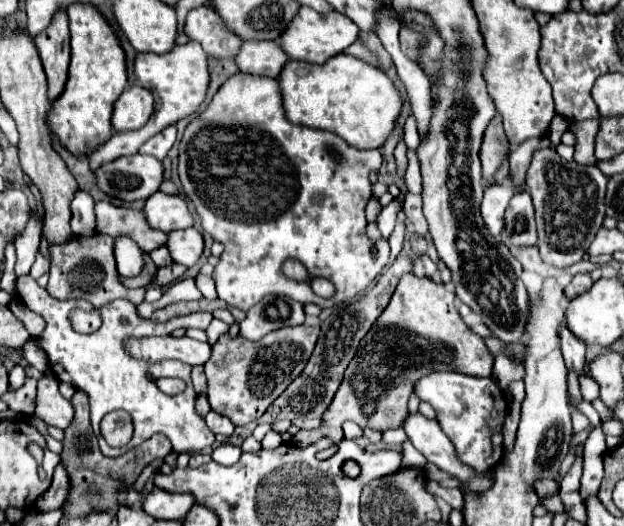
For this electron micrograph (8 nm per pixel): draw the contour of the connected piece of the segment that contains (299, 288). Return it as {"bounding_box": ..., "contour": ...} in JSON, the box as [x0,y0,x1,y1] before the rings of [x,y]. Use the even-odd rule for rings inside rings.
{"bounding_box":[178,73,390,311],"contour":[[[248,73],[232,75],[218,89],[206,111],[190,121],[178,149],[178,175],[182,189],[194,201],[202,219],[202,227],[216,241],[224,243],[224,253],[220,255],[220,263],[214,269],[214,281],[218,297],[230,307],[248,311],[266,295],[288,295],[302,305],[308,301],[320,307],[334,307],[364,291],[388,263],[390,247],[384,239],[378,241],[376,255],[372,253],[370,239],[366,237],[364,215],[366,203],[372,197],[368,173],[380,169],[380,151],[360,151],[330,131],[288,123],[288,119],[284,119],[284,107],[280,107],[280,87],[276,87],[276,79]],[[328,147],[334,147],[340,153],[340,161],[330,157],[326,151]],[[288,257],[302,261],[310,277],[320,275],[330,279],[336,287],[334,297],[322,299],[310,289],[310,283],[286,279],[282,275],[282,263]]]}

